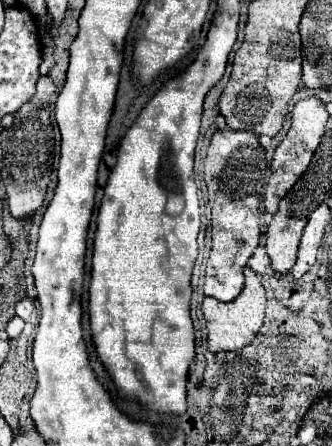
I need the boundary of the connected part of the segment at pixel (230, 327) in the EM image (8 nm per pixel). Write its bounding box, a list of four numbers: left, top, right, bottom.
[202,266,266,352]

